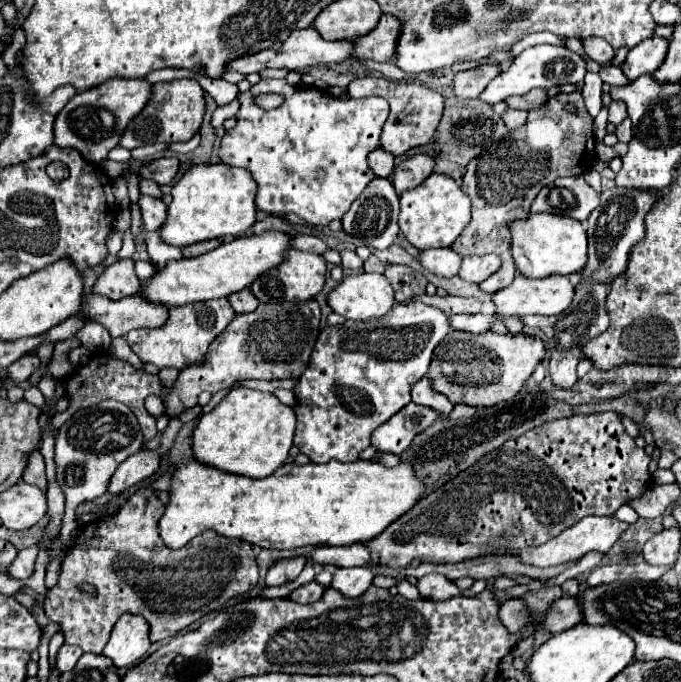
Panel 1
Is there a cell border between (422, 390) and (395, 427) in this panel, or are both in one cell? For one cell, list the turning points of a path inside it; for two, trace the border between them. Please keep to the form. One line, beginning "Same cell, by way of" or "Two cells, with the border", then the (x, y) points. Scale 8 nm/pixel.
Two cells, with the border (411, 401), (422, 406), (429, 406), (434, 410), (439, 410), (441, 415)

